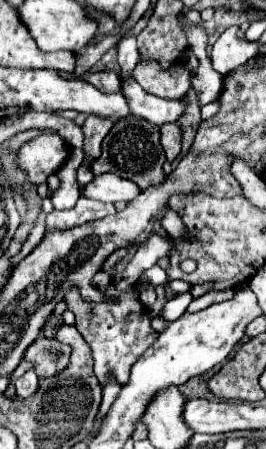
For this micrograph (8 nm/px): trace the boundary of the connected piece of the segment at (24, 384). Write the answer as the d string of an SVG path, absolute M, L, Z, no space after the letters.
M32 370L24 372L18 380L16 380L16 396L18 398L30 398L32 394L36 394L38 390L38 380L36 380L36 374Z

